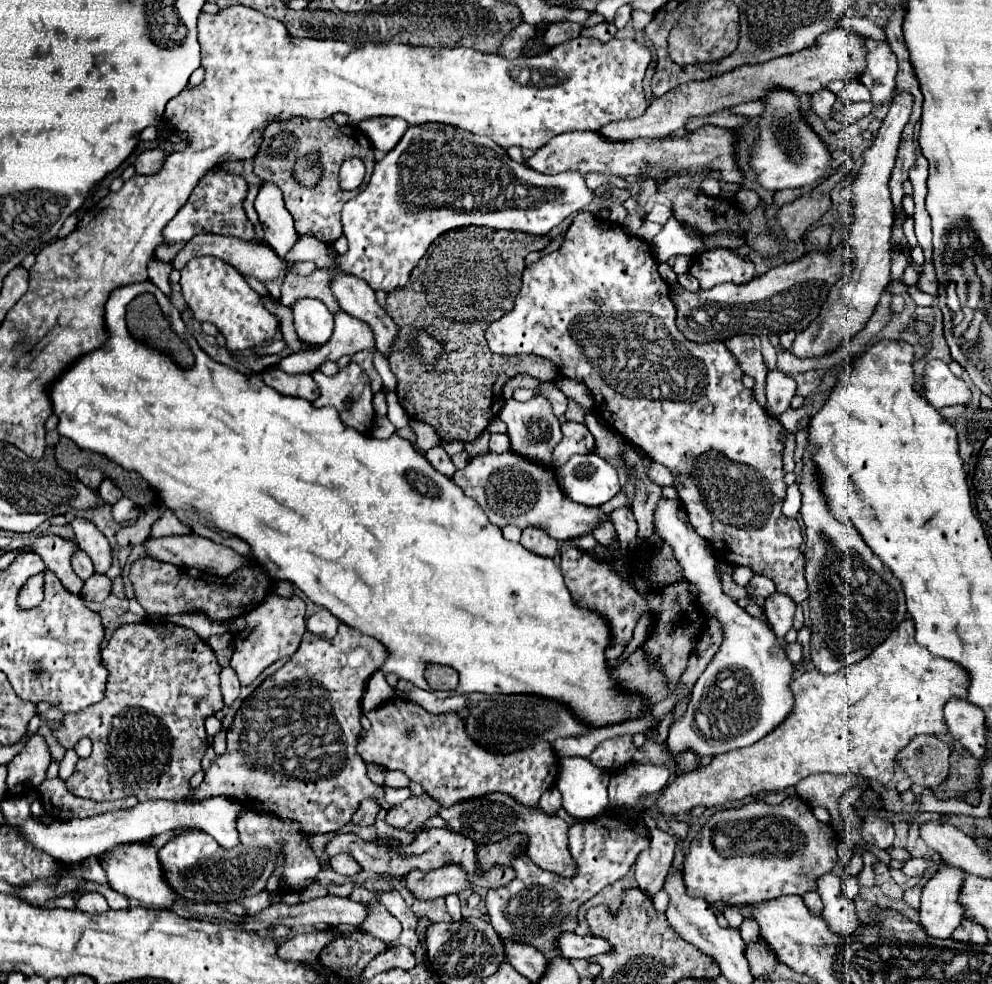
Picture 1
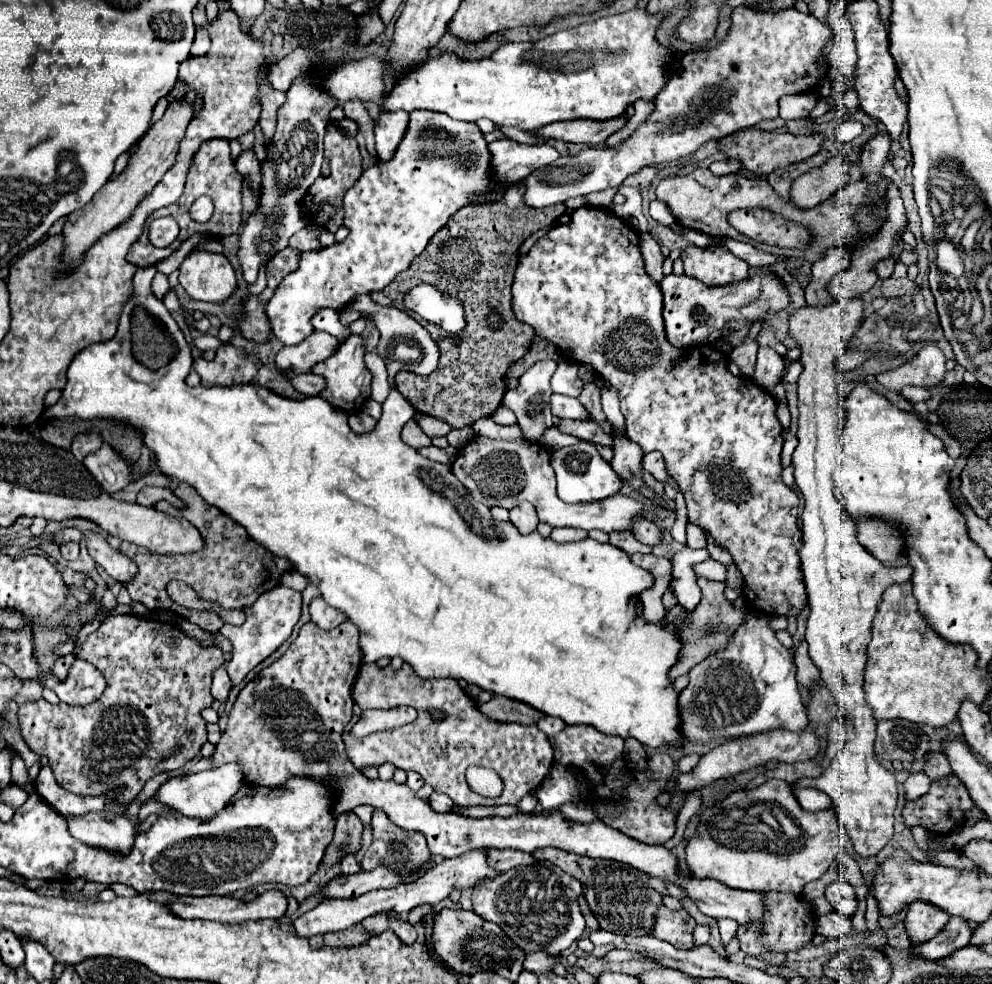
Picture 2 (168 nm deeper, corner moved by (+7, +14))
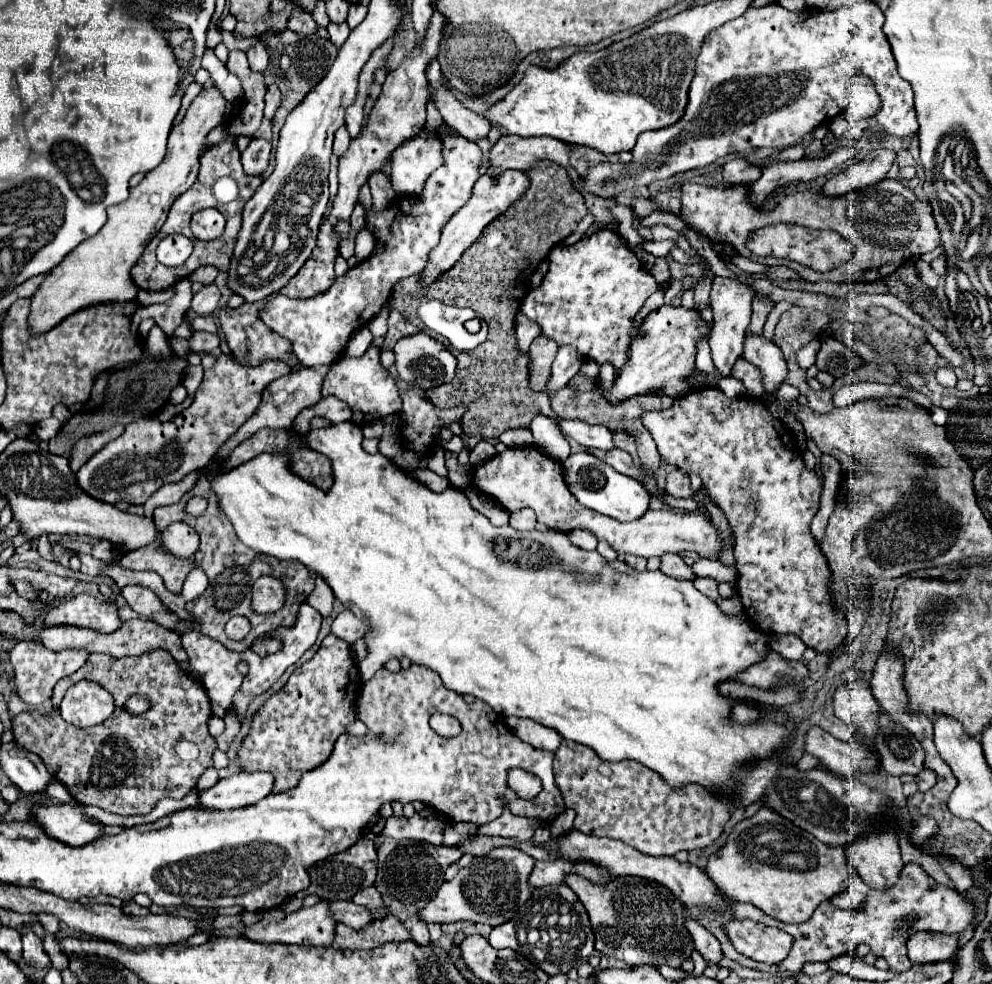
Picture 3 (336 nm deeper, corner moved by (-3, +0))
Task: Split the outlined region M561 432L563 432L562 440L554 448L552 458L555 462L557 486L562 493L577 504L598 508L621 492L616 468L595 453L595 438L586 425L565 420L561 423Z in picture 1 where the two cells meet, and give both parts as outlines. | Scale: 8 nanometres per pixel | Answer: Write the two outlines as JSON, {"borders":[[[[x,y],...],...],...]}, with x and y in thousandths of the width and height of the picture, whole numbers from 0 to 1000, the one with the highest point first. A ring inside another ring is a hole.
{"borders":[[[[570,427],[566,430],[566,439],[567,447],[558,455],[556,463],[559,475],[567,474],[579,462],[600,460],[600,445],[588,430]]],[[[601,460],[579,462],[559,475],[561,494],[567,501],[594,515],[604,515],[626,500],[621,476]]]]}

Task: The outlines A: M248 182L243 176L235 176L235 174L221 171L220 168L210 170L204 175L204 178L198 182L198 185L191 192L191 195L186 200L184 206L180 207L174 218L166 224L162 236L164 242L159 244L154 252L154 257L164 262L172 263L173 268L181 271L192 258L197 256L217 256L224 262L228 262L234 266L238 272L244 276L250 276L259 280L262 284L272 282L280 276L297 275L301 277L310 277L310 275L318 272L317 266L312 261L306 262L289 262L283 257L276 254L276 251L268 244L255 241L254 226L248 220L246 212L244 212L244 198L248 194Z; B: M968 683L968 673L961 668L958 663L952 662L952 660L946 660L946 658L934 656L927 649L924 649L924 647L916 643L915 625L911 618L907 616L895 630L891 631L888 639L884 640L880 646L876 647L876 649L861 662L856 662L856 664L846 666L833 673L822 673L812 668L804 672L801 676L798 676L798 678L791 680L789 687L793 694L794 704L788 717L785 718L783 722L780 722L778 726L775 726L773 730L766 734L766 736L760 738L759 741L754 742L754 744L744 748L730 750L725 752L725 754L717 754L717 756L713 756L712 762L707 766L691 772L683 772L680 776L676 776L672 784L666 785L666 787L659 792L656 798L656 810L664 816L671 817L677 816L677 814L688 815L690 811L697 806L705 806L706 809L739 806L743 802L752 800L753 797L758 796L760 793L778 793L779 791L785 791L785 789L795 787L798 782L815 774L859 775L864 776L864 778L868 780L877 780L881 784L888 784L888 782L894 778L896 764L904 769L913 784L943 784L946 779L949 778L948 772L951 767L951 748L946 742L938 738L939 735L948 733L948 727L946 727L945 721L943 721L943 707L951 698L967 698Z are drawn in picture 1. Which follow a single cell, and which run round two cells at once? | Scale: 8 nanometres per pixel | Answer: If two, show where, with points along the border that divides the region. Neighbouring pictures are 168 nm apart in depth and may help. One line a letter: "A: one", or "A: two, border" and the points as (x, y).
A: two, border (254, 241), (203, 230), (196, 233), (175, 254), (171, 260), (172, 262)
B: two, border (937, 737), (929, 733), (916, 735), (896, 755), (897, 763)

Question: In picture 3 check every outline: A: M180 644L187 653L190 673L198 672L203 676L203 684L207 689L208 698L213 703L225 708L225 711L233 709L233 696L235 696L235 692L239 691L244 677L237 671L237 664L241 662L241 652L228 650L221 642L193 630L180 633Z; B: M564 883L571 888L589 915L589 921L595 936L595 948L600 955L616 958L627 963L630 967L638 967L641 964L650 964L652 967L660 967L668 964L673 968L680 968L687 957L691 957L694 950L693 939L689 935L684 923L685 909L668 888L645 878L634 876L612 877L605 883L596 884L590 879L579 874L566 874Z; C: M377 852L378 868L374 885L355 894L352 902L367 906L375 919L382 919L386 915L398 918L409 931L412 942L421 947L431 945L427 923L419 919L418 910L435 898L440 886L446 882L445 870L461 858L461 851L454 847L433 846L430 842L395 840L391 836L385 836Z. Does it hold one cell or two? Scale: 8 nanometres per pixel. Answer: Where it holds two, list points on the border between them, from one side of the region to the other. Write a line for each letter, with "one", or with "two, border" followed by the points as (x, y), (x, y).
A: one
B: one
C: two, border (374, 885), (374, 888), (380, 895), (381, 904), (386, 914)

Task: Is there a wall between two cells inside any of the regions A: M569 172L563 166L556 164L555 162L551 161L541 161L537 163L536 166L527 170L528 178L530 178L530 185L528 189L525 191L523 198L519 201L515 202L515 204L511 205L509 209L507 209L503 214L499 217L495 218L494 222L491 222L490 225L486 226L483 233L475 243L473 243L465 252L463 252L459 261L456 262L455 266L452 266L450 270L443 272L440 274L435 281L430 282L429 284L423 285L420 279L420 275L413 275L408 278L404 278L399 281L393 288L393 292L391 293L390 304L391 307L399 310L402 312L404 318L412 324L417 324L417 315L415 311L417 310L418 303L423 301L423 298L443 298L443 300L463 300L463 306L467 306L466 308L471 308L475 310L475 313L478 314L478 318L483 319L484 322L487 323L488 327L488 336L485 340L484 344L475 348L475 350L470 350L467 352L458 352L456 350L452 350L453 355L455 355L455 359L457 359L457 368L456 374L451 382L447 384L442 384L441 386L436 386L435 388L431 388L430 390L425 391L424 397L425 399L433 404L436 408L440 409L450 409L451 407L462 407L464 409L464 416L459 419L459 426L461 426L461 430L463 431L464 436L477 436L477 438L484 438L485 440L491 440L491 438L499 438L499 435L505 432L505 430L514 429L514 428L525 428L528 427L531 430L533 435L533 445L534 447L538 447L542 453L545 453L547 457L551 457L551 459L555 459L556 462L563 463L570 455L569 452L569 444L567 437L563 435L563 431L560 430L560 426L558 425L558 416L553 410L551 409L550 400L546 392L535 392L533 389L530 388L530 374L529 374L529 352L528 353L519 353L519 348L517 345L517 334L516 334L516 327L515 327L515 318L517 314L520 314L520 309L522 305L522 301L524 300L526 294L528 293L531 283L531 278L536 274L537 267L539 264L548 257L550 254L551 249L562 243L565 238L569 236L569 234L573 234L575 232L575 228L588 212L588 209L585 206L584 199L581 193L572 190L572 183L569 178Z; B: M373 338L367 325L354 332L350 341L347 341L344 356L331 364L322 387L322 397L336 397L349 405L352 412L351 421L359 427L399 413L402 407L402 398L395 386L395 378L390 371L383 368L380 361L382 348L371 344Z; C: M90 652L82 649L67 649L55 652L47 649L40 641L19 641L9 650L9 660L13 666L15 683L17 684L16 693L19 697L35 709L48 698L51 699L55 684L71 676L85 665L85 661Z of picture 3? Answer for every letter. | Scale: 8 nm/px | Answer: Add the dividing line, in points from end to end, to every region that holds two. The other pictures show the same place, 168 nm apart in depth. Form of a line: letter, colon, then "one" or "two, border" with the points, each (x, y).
A: two, border (557, 421), (545, 413), (538, 412), (530, 420), (528, 426)
B: two, border (371, 344), (358, 357), (344, 356)
C: one

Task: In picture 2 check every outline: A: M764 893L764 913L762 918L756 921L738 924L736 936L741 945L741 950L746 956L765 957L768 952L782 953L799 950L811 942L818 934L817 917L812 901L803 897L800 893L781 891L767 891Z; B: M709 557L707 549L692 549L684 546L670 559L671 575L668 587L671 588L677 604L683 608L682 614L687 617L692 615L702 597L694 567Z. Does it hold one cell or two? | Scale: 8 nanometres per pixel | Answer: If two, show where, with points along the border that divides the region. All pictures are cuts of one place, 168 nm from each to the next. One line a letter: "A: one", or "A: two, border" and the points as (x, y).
A: one
B: one

